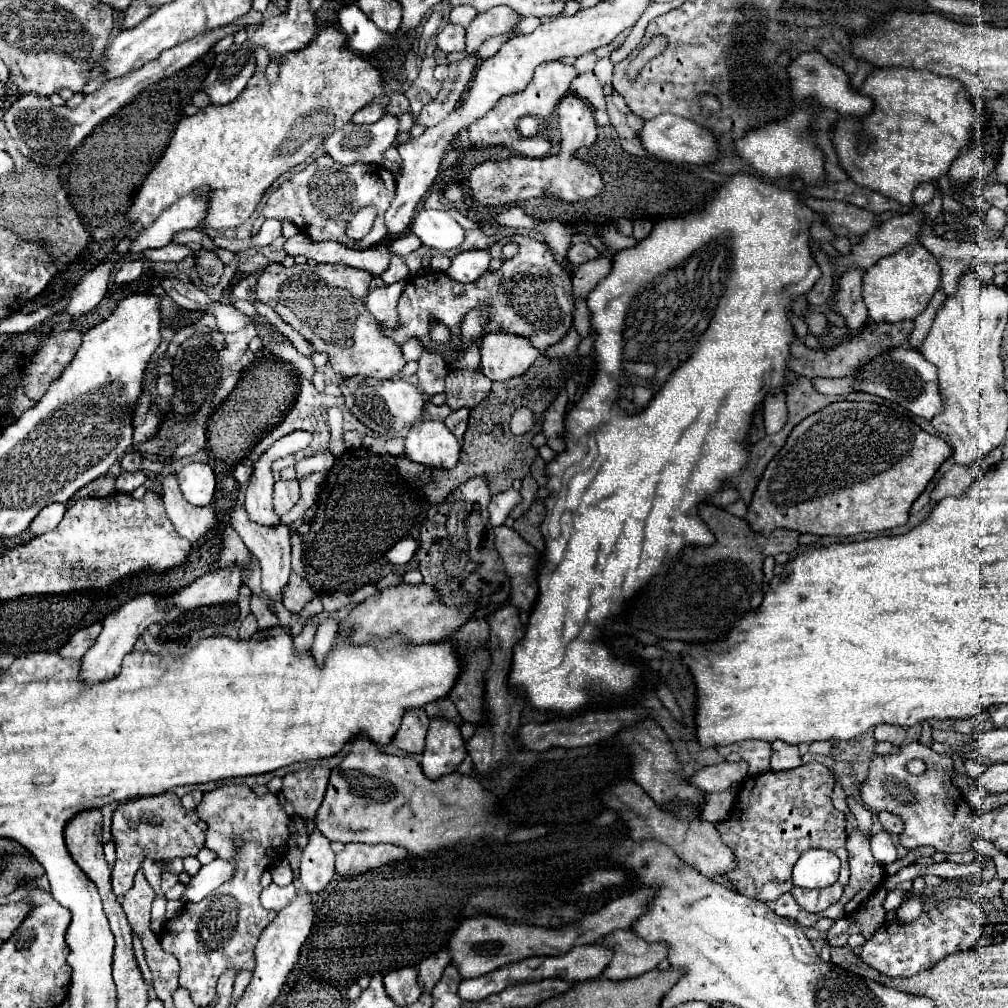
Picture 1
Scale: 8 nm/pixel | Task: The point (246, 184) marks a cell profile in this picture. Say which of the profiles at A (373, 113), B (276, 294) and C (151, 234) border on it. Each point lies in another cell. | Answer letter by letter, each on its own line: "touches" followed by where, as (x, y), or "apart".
A: touches (358, 110)
B: apart
C: touches (168, 208)

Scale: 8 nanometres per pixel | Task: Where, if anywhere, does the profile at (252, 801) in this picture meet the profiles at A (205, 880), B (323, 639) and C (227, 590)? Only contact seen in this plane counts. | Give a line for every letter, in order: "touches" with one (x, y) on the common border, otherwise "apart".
A: touches (219, 885)
B: apart
C: apart

